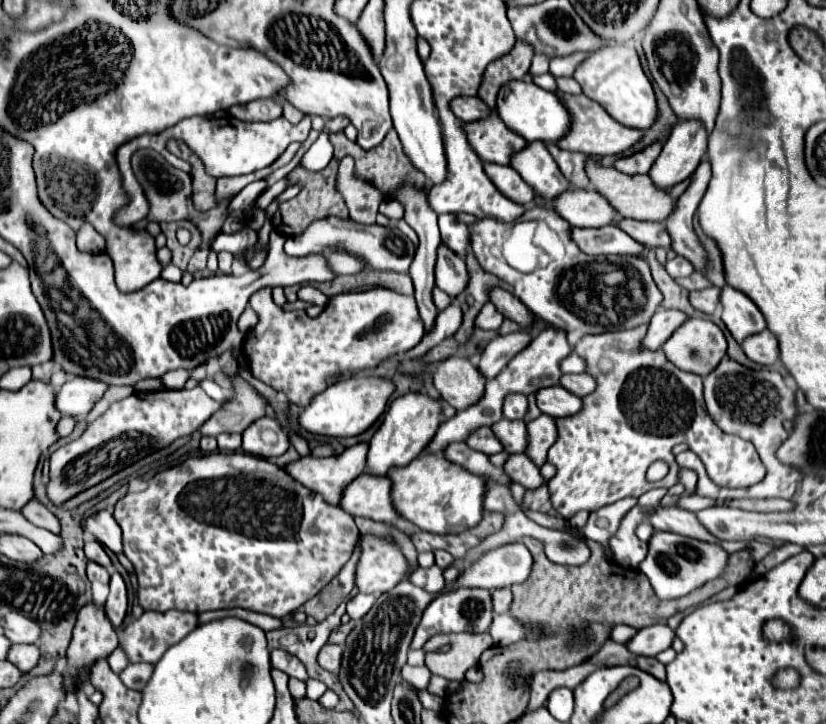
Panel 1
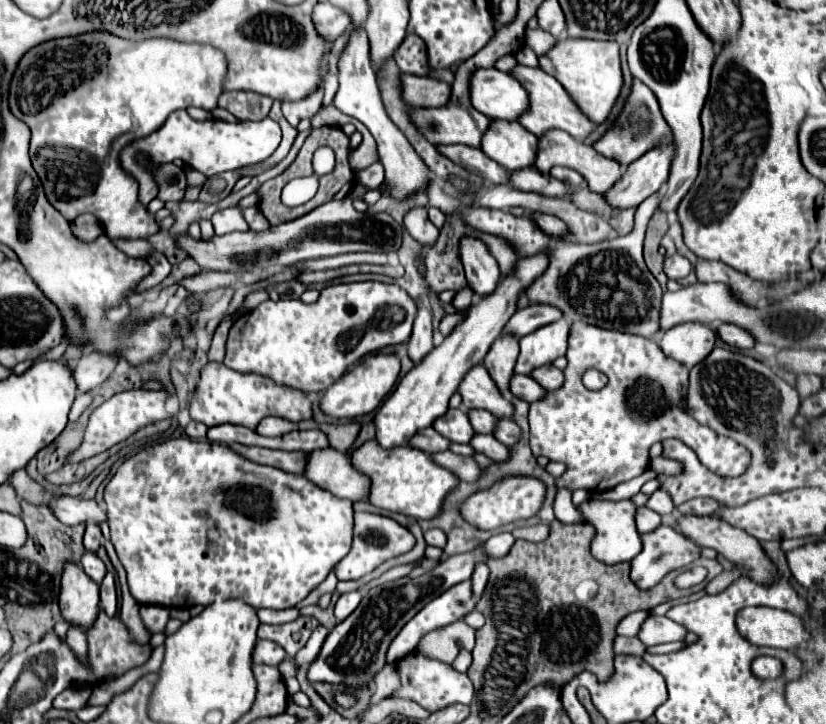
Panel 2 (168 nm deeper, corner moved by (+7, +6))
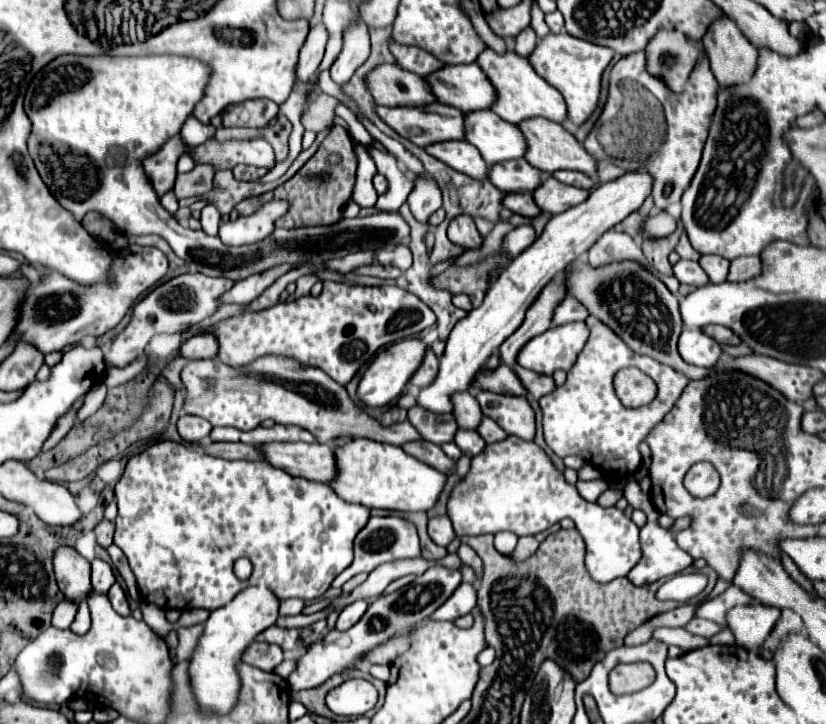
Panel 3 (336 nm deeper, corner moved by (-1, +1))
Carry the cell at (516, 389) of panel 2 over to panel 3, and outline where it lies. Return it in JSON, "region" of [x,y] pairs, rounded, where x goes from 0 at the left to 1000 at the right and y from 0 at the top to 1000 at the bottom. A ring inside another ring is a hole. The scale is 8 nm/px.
{"region":[[[604,504],[599,512],[582,512],[577,518],[577,526],[573,526],[573,535],[580,537],[592,537],[597,543],[609,543],[609,546],[626,546],[626,548],[638,548],[638,537],[633,535],[631,523],[621,510],[611,510]]]}

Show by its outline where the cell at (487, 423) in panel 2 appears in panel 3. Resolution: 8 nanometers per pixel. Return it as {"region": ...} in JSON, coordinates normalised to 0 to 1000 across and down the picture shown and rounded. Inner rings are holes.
{"region":[[[561,540],[553,548],[548,548],[548,562],[548,573],[553,576],[558,593],[577,593],[582,587],[585,570],[577,559],[577,551],[568,540]]]}

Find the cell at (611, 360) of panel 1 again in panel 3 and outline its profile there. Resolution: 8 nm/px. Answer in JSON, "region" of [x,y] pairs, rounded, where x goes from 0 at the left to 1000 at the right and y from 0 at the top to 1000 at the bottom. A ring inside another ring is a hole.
{"region":[[[711,438],[713,468],[699,493],[699,501],[686,515],[686,526],[667,546],[653,551],[657,568],[657,604],[667,623],[677,631],[699,628],[718,645],[742,653],[732,656],[732,664],[749,664],[769,653],[776,642],[774,615],[815,565],[824,543],[829,540],[834,521],[803,504],[783,490],[771,490],[757,471],[752,471],[735,449],[728,449],[720,438]],[[754,507],[771,507],[786,518],[795,532],[795,548],[778,562],[757,562],[742,535],[742,521]]]}

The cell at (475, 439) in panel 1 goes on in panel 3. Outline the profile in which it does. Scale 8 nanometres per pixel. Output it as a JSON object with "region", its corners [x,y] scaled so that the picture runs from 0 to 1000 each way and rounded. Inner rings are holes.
{"region":[[[502,562],[495,565],[495,581],[515,604],[515,609],[522,609],[527,615],[548,609],[551,598],[556,595],[556,587],[548,573],[524,576],[524,570],[510,570],[510,565]]]}

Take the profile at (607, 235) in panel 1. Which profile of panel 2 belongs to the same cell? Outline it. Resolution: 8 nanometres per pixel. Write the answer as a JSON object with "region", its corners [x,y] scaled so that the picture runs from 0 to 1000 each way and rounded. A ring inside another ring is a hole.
{"region":[[[645,293],[645,307],[665,326],[689,326],[689,315],[682,304],[677,304],[674,298],[665,298],[665,296],[655,296],[655,293]]]}

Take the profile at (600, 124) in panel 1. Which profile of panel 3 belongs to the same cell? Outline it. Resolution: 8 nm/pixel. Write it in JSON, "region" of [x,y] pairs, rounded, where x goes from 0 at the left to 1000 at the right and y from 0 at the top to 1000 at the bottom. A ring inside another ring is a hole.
{"region":[[[587,68],[587,73],[582,73],[577,87],[587,98],[587,104],[597,109],[597,117],[602,117],[602,145],[597,145],[597,153],[607,164],[621,173],[628,173],[631,167],[648,164],[648,162],[657,162],[677,173],[686,170],[689,162],[686,162],[682,131],[669,117],[665,117],[660,109],[655,109],[640,84],[636,84],[633,79],[626,79],[626,73],[602,76],[597,68]]]}

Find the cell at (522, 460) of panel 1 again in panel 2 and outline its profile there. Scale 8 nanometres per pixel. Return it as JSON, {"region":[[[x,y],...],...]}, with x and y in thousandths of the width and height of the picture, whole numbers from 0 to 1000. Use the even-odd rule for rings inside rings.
{"region":[[[575,599],[573,608],[568,608],[568,616],[575,624],[582,624],[582,627],[587,627],[594,635],[611,635],[611,633],[616,633],[616,619],[604,613],[602,608],[597,608],[597,602]]]}

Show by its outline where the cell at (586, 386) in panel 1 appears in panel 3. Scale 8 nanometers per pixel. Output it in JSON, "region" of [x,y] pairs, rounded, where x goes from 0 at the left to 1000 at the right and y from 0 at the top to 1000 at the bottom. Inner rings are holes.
{"region":[[[623,504],[623,515],[631,521],[631,526],[636,526],[636,535],[640,537],[640,546],[645,546],[648,551],[655,551],[657,546],[665,546],[672,540],[672,526],[665,518],[655,518],[640,510],[633,510],[628,504]]]}

